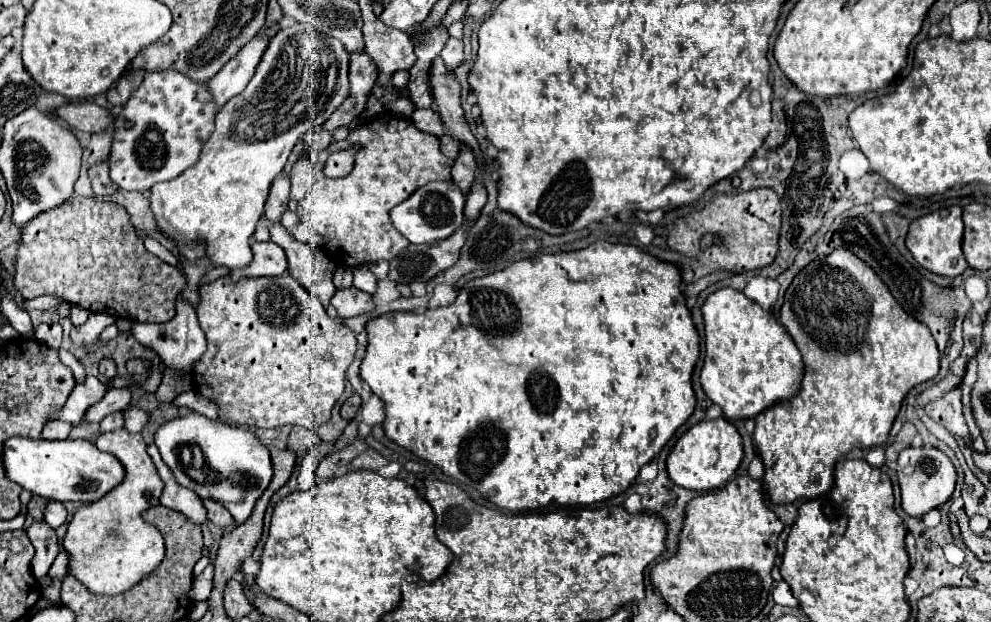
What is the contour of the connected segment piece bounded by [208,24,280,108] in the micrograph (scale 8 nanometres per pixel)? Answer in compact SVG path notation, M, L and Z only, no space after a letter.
M272 24L262 28L250 42L246 48L242 48L234 58L230 58L230 62L226 62L226 66L222 66L222 70L210 78L208 88L214 96L216 106L224 106L230 98L234 98L236 94L240 94L244 90L244 86L250 82L250 78L256 72L256 66L262 60L262 54L268 48L268 40L280 30L280 24Z

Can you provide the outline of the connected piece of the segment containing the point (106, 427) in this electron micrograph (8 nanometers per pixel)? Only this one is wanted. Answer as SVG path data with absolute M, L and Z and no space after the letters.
M116 412L116 414L108 414L102 422L100 422L100 430L98 434L106 434L106 432L114 432L118 428L124 426L124 418L122 418L122 412Z

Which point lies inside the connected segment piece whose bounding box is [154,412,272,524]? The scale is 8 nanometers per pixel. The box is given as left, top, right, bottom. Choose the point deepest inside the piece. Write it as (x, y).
(241, 463)

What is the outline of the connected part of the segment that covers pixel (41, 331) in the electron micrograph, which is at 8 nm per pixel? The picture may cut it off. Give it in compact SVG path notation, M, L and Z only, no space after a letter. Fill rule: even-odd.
M44 324L38 330L34 330L36 340L44 342L46 346L58 350L62 344L62 327L60 324Z

